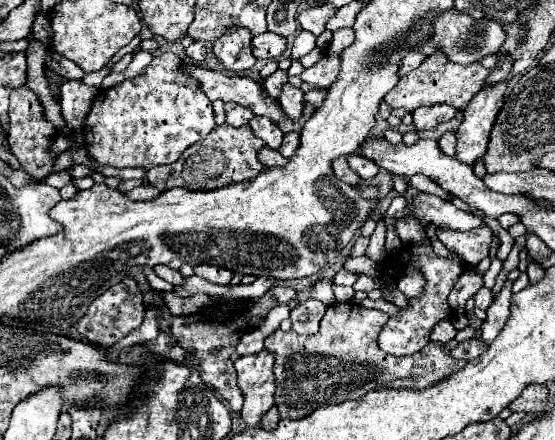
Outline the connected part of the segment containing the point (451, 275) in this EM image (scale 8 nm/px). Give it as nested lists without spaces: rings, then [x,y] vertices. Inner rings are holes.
[[[404,244],[400,254],[392,256],[392,258],[386,258],[386,262],[382,264],[380,276],[386,278],[386,280],[396,280],[408,266],[416,268],[422,274],[422,278],[426,280],[426,284],[424,284],[424,290],[418,298],[410,298],[406,308],[400,308],[394,316],[390,316],[390,320],[386,322],[386,326],[382,328],[382,332],[378,336],[378,346],[392,356],[416,354],[418,350],[422,350],[430,342],[432,328],[440,320],[450,320],[452,318],[454,312],[448,304],[448,294],[454,288],[454,284],[458,282],[462,270],[464,270],[460,260],[436,256],[430,244]]]

